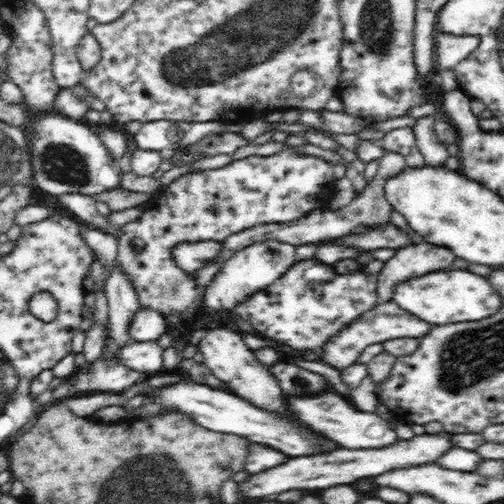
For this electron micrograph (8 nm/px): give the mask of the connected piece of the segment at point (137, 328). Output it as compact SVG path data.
M140 307L132 317L128 327L132 341L157 341L167 332L167 319L150 307Z

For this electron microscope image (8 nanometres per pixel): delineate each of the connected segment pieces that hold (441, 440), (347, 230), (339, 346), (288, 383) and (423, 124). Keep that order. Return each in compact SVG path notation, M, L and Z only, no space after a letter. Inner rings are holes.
M443 431L436 434L415 434L410 440L398 439L382 448L347 449L338 448L329 453L318 455L289 457L288 462L252 475L246 483L240 483L244 498L268 498L276 496L284 490L317 490L337 485L350 485L356 480L369 476L378 476L394 468L408 468L436 463L446 450L454 447L450 436L453 434Z
M384 150L384 158L378 160L378 164L374 166L375 175L373 179L367 182L367 185L361 193L357 193L357 196L347 206L336 210L331 210L329 208L320 209L309 212L305 217L293 220L292 222L258 225L230 235L226 240L221 242L221 249L219 250L218 256L190 275L193 276L194 282L196 282L198 288L206 287L228 258L232 258L232 256L241 248L244 248L245 245L251 245L255 241L276 239L276 241L300 246L300 244L338 239L351 234L352 230L354 230L356 226L360 226L360 224L364 224L368 228L376 228L376 226L391 224L390 214L392 214L393 206L385 198L385 180L388 180L388 177L396 176L396 173L400 172L400 170L405 167L405 160L402 156Z
M393 300L390 302L378 302L371 311L363 312L356 320L352 320L338 335L330 339L326 344L322 361L338 370L348 368L356 363L358 355L371 344L383 343L392 338L421 338L426 336L435 326L428 321L414 316L411 312L400 308Z
M290 362L269 366L284 393L288 395L310 396L332 389L322 375L308 371Z
M434 115L421 116L416 120L412 131L416 135L417 148L423 155L425 164L434 167L445 167L445 162L450 158L450 153L442 142L438 141L434 125Z

